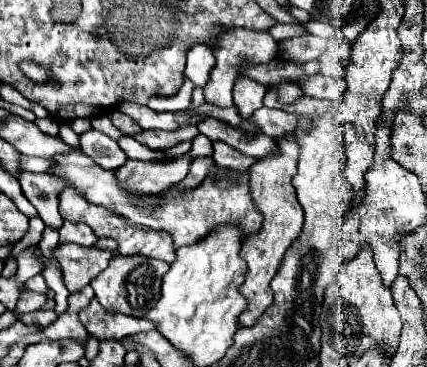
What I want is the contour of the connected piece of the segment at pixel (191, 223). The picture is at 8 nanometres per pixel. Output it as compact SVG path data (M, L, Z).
M80 150L72 152L72 156L60 156L60 160L56 160L56 168L50 172L66 178L86 200L92 200L92 204L104 206L106 210L130 220L132 224L172 232L176 240L176 248L194 244L196 240L206 236L216 224L224 224L224 222L240 224L244 234L252 234L260 230L260 224L262 224L262 214L258 212L250 196L248 170L238 172L238 170L218 166L216 172L208 174L202 180L202 184L196 188L180 190L176 184L172 184L164 192L152 194L152 196L132 196L124 192L120 180L116 180L116 170L104 170L92 158L88 158L86 154L80 154Z

